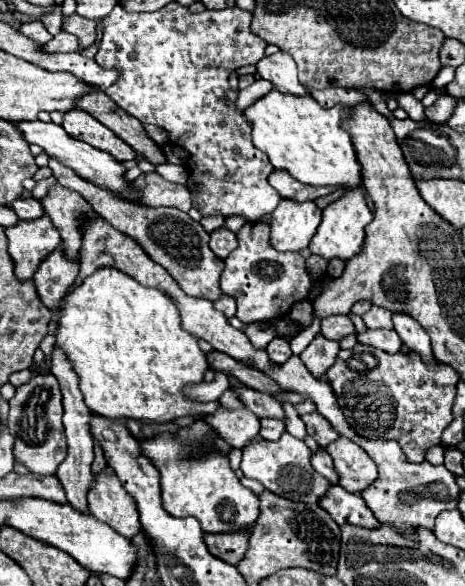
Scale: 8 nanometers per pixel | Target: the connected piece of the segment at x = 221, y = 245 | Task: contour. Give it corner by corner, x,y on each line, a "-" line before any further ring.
220,227
220,229
210,233
210,249
220,259
226,259
236,247
238,247
238,237
236,237
234,231
230,231
226,227

